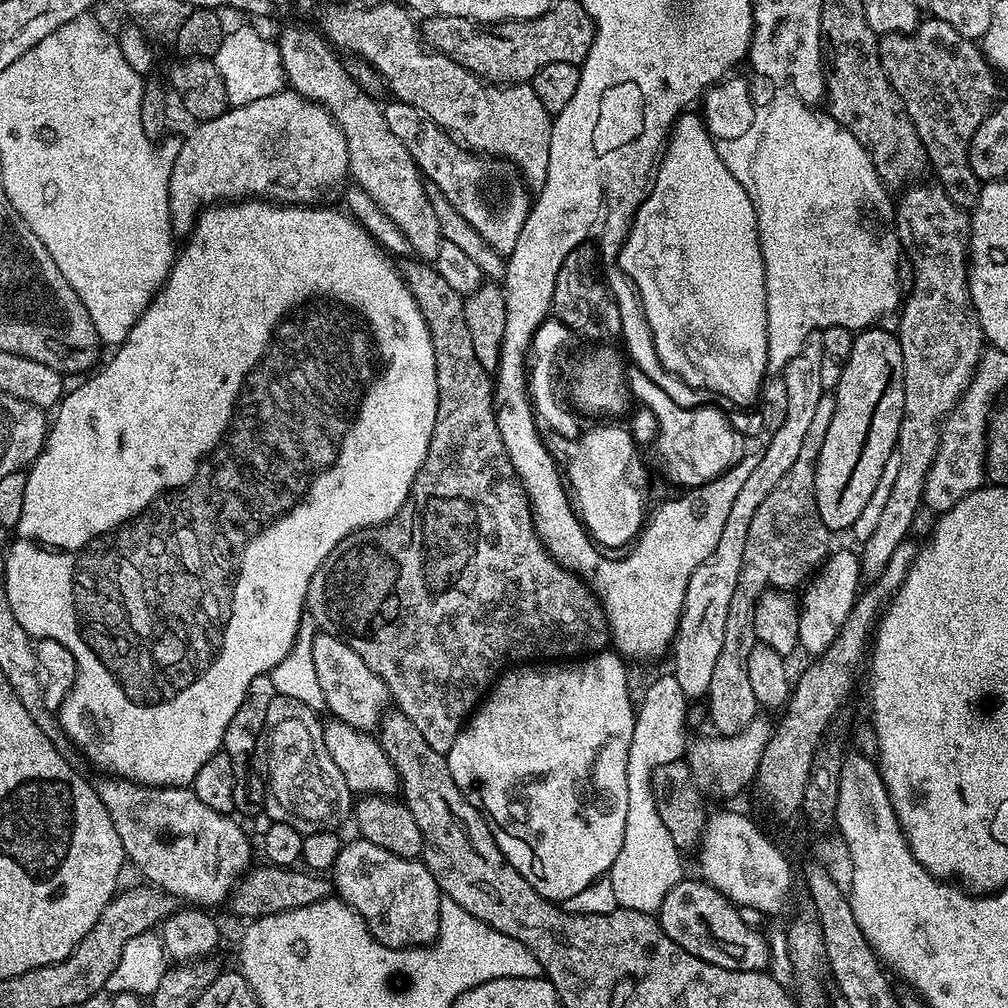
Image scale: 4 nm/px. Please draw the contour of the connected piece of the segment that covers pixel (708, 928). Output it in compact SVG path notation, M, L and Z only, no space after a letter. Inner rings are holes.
M695 879L679 880L666 894L666 898L662 898L658 913L662 930L675 944L714 966L743 972L765 971L768 967L768 941L765 933L751 928L740 917L741 909L717 888L703 879Z

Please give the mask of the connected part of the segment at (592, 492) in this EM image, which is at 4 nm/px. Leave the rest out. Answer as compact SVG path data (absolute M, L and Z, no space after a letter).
M604 422L604 425L601 428L592 428L589 430L581 431L581 433L573 439L569 444L571 444L568 450L568 456L566 458L566 466L564 465L564 470L566 473L566 478L571 489L577 489L580 492L580 500L582 500L582 510L584 510L584 517L586 520L583 522L583 525L589 536L592 537L593 541L601 549L612 550L608 548L620 548L623 544L631 545L633 541L639 537L642 531L642 525L646 520L646 512L644 516L644 487L647 486L648 480L644 477L644 464L640 461L640 456L636 451L638 451L638 445L635 440L632 439L632 433L627 427L622 426L619 428L619 423L616 422Z

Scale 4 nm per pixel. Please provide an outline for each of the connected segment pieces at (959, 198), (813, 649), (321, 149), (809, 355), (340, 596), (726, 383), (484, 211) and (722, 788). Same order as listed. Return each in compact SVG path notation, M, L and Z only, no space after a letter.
M935 18L925 19L911 34L881 36L878 43L880 65L914 122L928 155L931 175L936 175L935 183L954 206L975 208L980 201L982 182L970 170L968 151L974 130L982 126L998 103L997 77L983 51L958 34L954 26Z
M840 548L837 552L835 549L820 565L815 575L807 581L806 587L803 589L804 597L802 595L799 597L798 638L800 648L808 651L812 658L816 658L826 651L842 630L842 622L846 622L846 614L850 614L856 597L860 595L861 591L859 555L848 548Z
M285 90L275 92L266 98L258 98L249 104L237 104L229 107L218 118L201 120L195 125L196 129L184 140L184 145L175 149L172 158L172 169L170 170L170 182L168 183L168 202L166 210L172 219L172 230L177 237L184 238L191 233L192 227L196 225L196 217L204 211L206 206L211 206L217 202L235 202L245 198L263 198L280 204L295 204L297 206L332 206L343 197L344 189L350 180L348 171L348 147L346 138L342 130L336 125L336 120L332 113L321 104L315 104L312 100L307 100L305 96Z
M822 331L812 332L806 338L802 350L798 350L798 354L794 354L794 358L790 358L785 366L782 379L786 382L786 418L775 425L776 433L768 436L768 445L735 496L734 507L726 518L718 546L714 546L714 554L710 554L706 562L696 567L686 586L684 612L680 616L680 626L672 642L670 657L676 667L673 669L678 686L682 686L685 696L692 702L696 702L699 696L701 699L708 695L710 677L714 674L718 654L722 651L722 638L726 635L726 613L730 610L730 598L734 595L734 586L738 586L742 554L746 554L746 534L750 534L750 522L754 522L754 514L758 514L758 506L766 502L770 490L774 490L774 486L786 478L786 470L798 462L806 430L810 430L810 421L814 419L818 398L826 394L822 386Z
M478 376L478 384L470 384L466 392L454 390L454 396L440 400L434 430L424 443L424 460L420 460L420 468L412 472L412 484L408 484L405 499L401 504L395 504L393 512L385 514L382 520L354 522L352 528L345 530L341 541L310 578L306 608L316 619L317 629L340 637L346 646L350 646L350 650L354 650L354 654L358 654L358 658L362 658L362 662L366 662L366 666L370 666L370 670L374 670L374 674L384 679L384 685L388 687L391 699L399 711L405 712L418 726L418 730L422 730L422 736L426 742L430 742L430 746L434 746L434 750L445 754L450 746L454 746L454 737L464 727L470 713L484 699L488 689L505 671L509 662L552 662L557 658L583 658L605 651L610 644L608 615L604 612L600 597L575 572L571 572L548 553L544 541L536 532L528 491L518 478L502 434L499 433L493 383L490 378L482 376Z
M685 110L681 112L680 117L676 119L676 123L672 125L671 133L666 141L664 157L660 159L660 168L656 171L656 180L652 183L652 187L648 189L647 198L642 202L641 208L633 218L632 229L625 240L625 244L622 246L619 266L620 269L622 269L623 272L636 283L636 289L642 298L642 306L646 310L646 318L650 322L650 330L654 334L654 346L658 350L658 358L660 359L659 367L661 369L665 368L668 372L673 372L676 376L681 376L681 378L684 379L690 387L700 388L696 390L703 390L705 393L715 394L717 397L729 400L730 402L739 401L743 404L755 405L757 401L761 399L764 381L769 375L768 359L766 358L766 350L768 349L768 327L766 326L766 282L764 281L764 259L762 258L762 250L760 249L760 235L758 234L758 226L756 225L756 214L754 206L751 204L750 195L746 194L746 190L742 188L741 183L738 182L737 178L734 178L734 175L730 174L730 170L726 168L725 163L722 162L722 159L718 156L716 140L713 139L711 133L708 132L703 115L701 115L699 111L692 111L696 110Z
M397 99L391 103L383 105L386 122L390 130L398 134L406 150L410 150L421 173L450 200L454 209L470 222L470 226L494 251L501 254L512 252L518 242L518 234L522 234L530 207L530 196L524 193L525 185L507 184L502 173L491 172L479 155L457 143L449 133L414 106Z
M757 715L756 719L733 736L711 734L705 740L696 740L693 744L691 741L687 745L686 761L701 789L713 788L720 796L736 796L747 784L755 781L762 750L766 750L774 727L773 721L768 721L764 716L767 715Z

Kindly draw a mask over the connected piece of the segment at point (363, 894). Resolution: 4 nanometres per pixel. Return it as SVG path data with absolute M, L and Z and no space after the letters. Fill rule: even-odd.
M355 838L343 845L335 864L330 869L335 891L339 899L352 905L356 913L368 924L368 928L383 944L391 948L409 946L427 946L440 933L440 902L442 893L434 874L424 865L423 859L407 860L382 846L374 846L374 842L363 838Z

